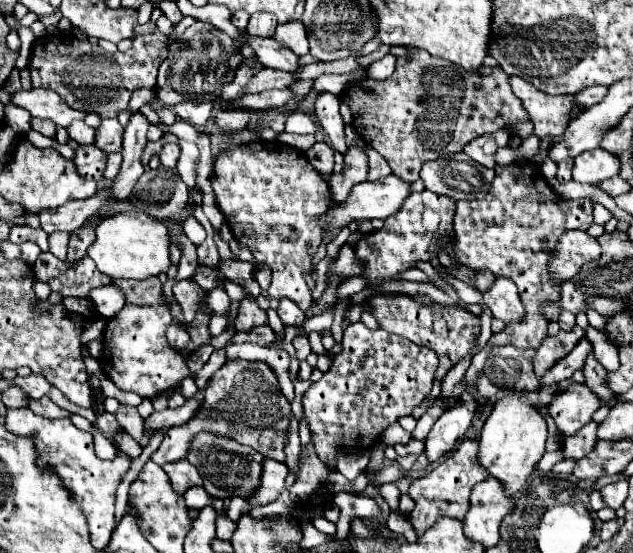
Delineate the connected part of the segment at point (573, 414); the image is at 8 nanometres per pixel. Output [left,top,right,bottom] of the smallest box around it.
[550,382,602,436]

